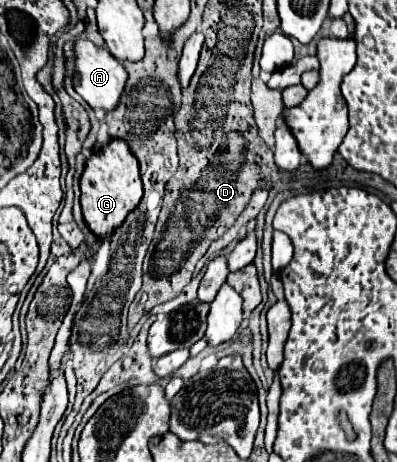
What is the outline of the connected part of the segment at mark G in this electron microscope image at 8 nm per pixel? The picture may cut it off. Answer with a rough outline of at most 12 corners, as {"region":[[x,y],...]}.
{"region":[[124,139],[86,159],[84,221],[104,237],[142,199]]}

